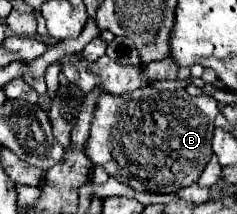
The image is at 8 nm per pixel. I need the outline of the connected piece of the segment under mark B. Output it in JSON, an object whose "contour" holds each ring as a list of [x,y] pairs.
{"contour":[[[146,86],[124,96],[102,94],[96,104],[86,154],[112,178],[134,190],[178,192],[194,184],[212,158],[216,114],[218,102],[212,96],[190,96],[184,88],[158,92]]]}

